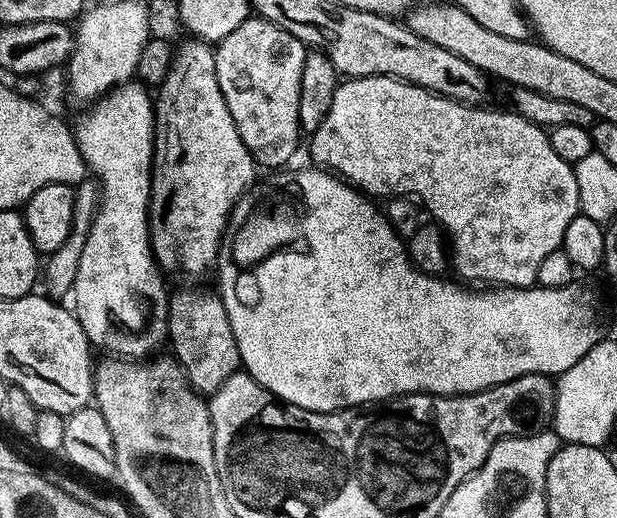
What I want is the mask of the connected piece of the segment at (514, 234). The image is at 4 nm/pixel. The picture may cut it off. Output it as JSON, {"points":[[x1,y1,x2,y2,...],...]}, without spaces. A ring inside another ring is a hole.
{"points":[[376,76,374,78,353,78,350,80,340,81,339,87,333,92,333,104,329,104,329,116,325,116,325,120,321,120,321,128,317,128,315,134,310,135,311,142,311,158,316,167,326,168,328,171,334,172,338,177,348,181,352,186,363,191,368,196,374,196,376,199,390,199,392,196,410,196,412,199,418,200,432,214,434,221,442,226,449,239,449,262,455,270,460,274,460,279,466,280,471,284,479,284,475,282,492,282,495,288,531,288,537,283,537,268,541,268,541,260,545,260,545,256,549,256,549,252,560,249,563,245,563,237,565,236,565,228,569,228,569,220,573,220,581,213,579,208,579,193,577,192,577,176,573,169,572,163,561,160,561,156,557,156,557,152,553,152,553,144,551,143,548,131,542,126,533,124,529,120,525,120,519,114,503,110,486,110,488,107,483,104,468,104,458,102,452,98,447,98,444,94,435,94,432,90,425,89,424,86,415,86,412,82,404,82,402,78,392,78,390,76]]}

